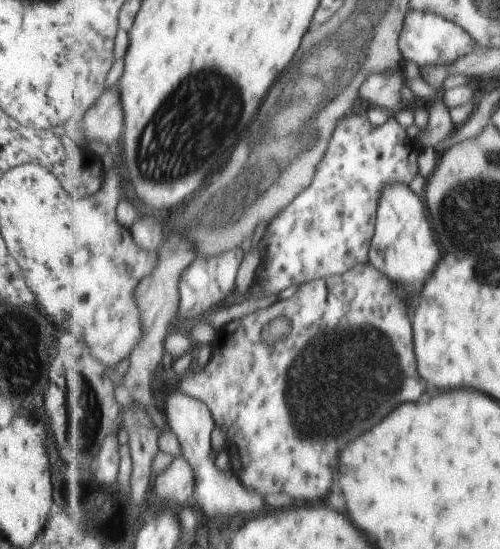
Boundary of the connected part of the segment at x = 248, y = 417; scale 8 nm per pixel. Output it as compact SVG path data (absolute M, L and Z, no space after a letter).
M369 262L357 265L342 275L306 282L299 286L292 297L267 303L264 309L227 324L218 331L215 340L213 340L211 355L206 366L198 373L189 370L179 383L179 390L209 405L214 421L227 434L225 450L231 456L231 470L241 480L247 480L247 476L249 476L249 480L267 478L267 476L281 476L281 478L287 478L291 482L295 482L293 478L299 478L301 484L305 484L305 482L309 482L309 474L305 472L309 466L309 458L315 460L315 468L317 468L317 458L319 458L319 470L317 472L323 470L323 466L321 466L323 460L325 462L329 460L331 464L327 462L327 466L333 466L337 446L341 448L341 446L349 444L351 440L359 438L365 430L369 430L377 422L381 422L397 404L421 400L421 396L427 390L427 382L417 372L413 338L412 296L408 288L392 281L389 276L377 270Z

